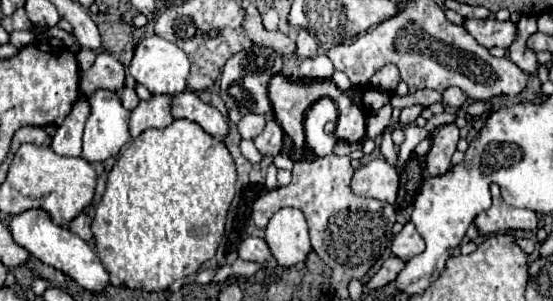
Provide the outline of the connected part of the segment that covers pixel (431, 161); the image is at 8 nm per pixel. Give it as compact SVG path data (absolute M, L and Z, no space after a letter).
M443 125L433 135L433 147L427 155L427 173L431 177L445 175L451 167L451 155L455 151L455 145L459 141L459 129L451 125Z

